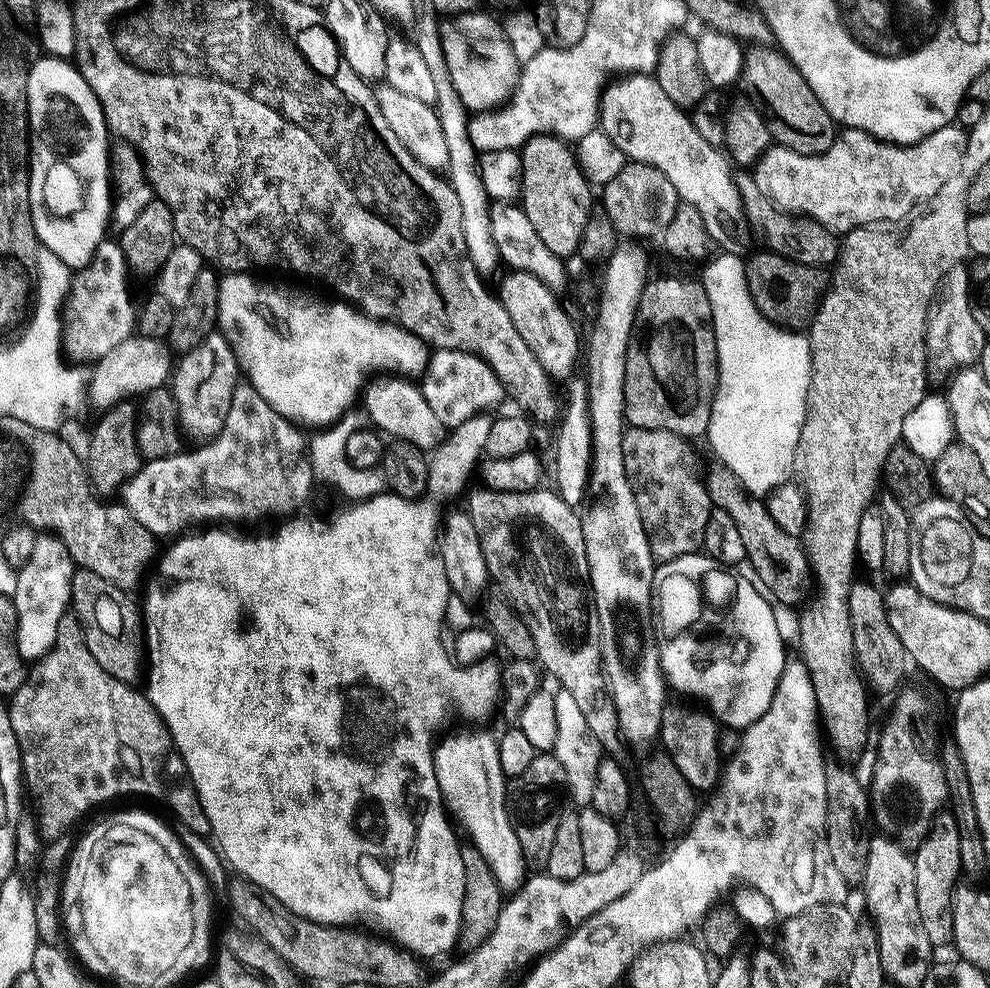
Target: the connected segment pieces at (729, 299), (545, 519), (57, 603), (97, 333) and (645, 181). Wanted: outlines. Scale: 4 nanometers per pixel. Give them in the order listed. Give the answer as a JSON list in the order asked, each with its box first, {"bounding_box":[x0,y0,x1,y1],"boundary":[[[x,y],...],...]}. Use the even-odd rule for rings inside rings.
[{"bounding_box":[703,254,812,498],"boundary":[[[719,254],[713,255],[711,259],[703,265],[703,269],[708,271],[708,288],[704,291],[708,296],[708,301],[712,307],[712,328],[716,332],[716,361],[720,364],[720,379],[716,390],[716,398],[712,401],[712,417],[710,426],[706,433],[706,440],[712,443],[712,448],[716,451],[716,456],[723,467],[728,468],[740,483],[743,484],[747,492],[751,492],[757,498],[767,497],[767,492],[775,490],[779,484],[784,484],[788,480],[788,471],[793,471],[796,463],[796,447],[800,431],[804,425],[804,417],[808,414],[808,387],[812,384],[812,353],[810,351],[810,340],[807,335],[797,334],[795,331],[785,330],[776,327],[759,312],[752,301],[751,292],[747,288],[746,274],[744,273],[745,261],[732,256],[736,254]]]},{"bounding_box":[466,486,626,757],"boundary":[[[487,486],[479,487],[467,493],[466,511],[474,522],[474,530],[478,530],[478,542],[486,558],[489,577],[500,583],[497,584],[499,591],[511,600],[515,612],[533,636],[539,667],[548,671],[560,683],[559,687],[574,697],[574,703],[586,717],[586,726],[590,726],[590,734],[598,738],[601,749],[609,757],[619,757],[626,744],[618,726],[618,710],[614,710],[612,695],[604,680],[604,664],[600,661],[598,610],[592,598],[581,513],[567,505],[558,491],[547,492],[544,486],[535,492],[499,492]]]},{"bounding_box":[14,535,72,662],"boundary":[[[37,535],[32,559],[24,565],[14,597],[18,614],[18,650],[25,662],[36,662],[47,656],[56,645],[58,624],[72,603],[72,556],[58,538]]]},{"bounding_box":[66,238,138,358],"boundary":[[[108,238],[101,244],[96,259],[75,273],[66,301],[66,314],[70,316],[70,322],[66,324],[66,340],[76,347],[78,355],[91,358],[105,356],[136,332],[138,304],[128,293],[128,270],[130,264],[119,243]]]},{"bounding_box":[602,163,682,240],"boundary":[[[627,163],[622,174],[614,182],[603,185],[602,207],[610,220],[620,231],[621,237],[633,236],[636,240],[652,240],[663,237],[666,226],[674,219],[682,201],[680,195],[670,186],[670,178],[649,164]]]}]

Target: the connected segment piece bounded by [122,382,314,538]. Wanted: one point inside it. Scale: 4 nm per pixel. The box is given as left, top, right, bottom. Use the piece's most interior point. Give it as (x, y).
(258, 463)

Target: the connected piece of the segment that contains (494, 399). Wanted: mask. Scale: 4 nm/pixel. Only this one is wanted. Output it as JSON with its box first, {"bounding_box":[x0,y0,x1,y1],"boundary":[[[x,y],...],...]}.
{"bounding_box":[422,350,505,430],"boundary":[[[436,350],[428,357],[428,366],[422,373],[422,389],[431,410],[438,414],[448,430],[454,429],[466,418],[487,413],[500,399],[505,399],[504,385],[492,367],[479,356],[459,350]]]}

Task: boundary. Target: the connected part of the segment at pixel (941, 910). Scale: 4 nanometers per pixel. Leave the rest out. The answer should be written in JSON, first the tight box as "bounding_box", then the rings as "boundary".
{"bounding_box":[914,810,962,946],"boundary":[[[941,810],[932,819],[927,832],[922,836],[917,848],[914,848],[914,882],[918,898],[918,914],[922,918],[922,930],[930,938],[933,946],[951,945],[952,939],[952,895],[960,876],[962,859],[959,856],[960,827],[951,811]]]}

